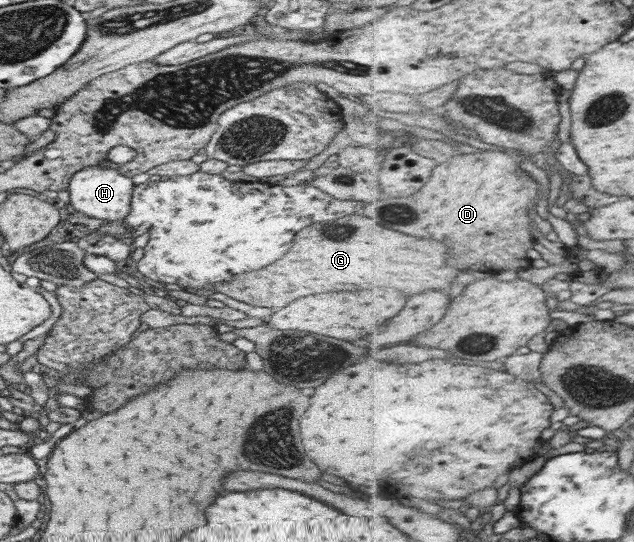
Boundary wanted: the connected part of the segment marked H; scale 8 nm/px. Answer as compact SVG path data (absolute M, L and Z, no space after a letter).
M111 166L83 167L77 173L73 173L67 182L66 193L69 198L67 206L70 211L79 211L95 219L123 220L130 210L133 186L131 178L117 173Z

